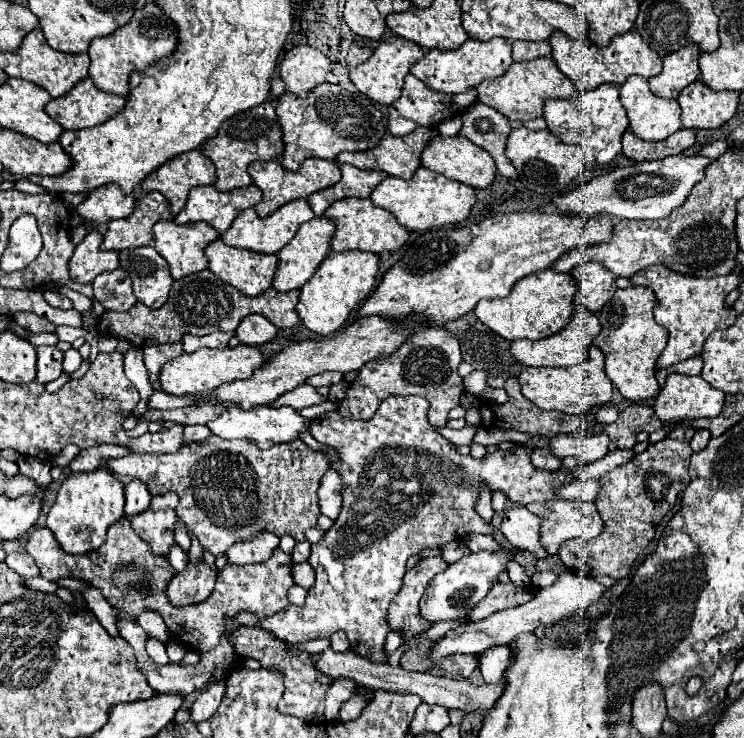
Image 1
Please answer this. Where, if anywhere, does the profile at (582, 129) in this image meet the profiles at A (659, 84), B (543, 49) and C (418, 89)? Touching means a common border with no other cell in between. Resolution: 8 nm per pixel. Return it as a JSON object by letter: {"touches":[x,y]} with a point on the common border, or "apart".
{"A":"apart","B":"apart","C":"apart"}

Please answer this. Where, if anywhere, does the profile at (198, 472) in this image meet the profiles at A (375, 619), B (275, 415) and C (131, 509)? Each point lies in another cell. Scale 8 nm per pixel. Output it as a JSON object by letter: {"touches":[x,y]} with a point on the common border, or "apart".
{"A":{"touches":[326,459]},"B":{"touches":[252,441]},"C":{"touches":[144,485]}}

